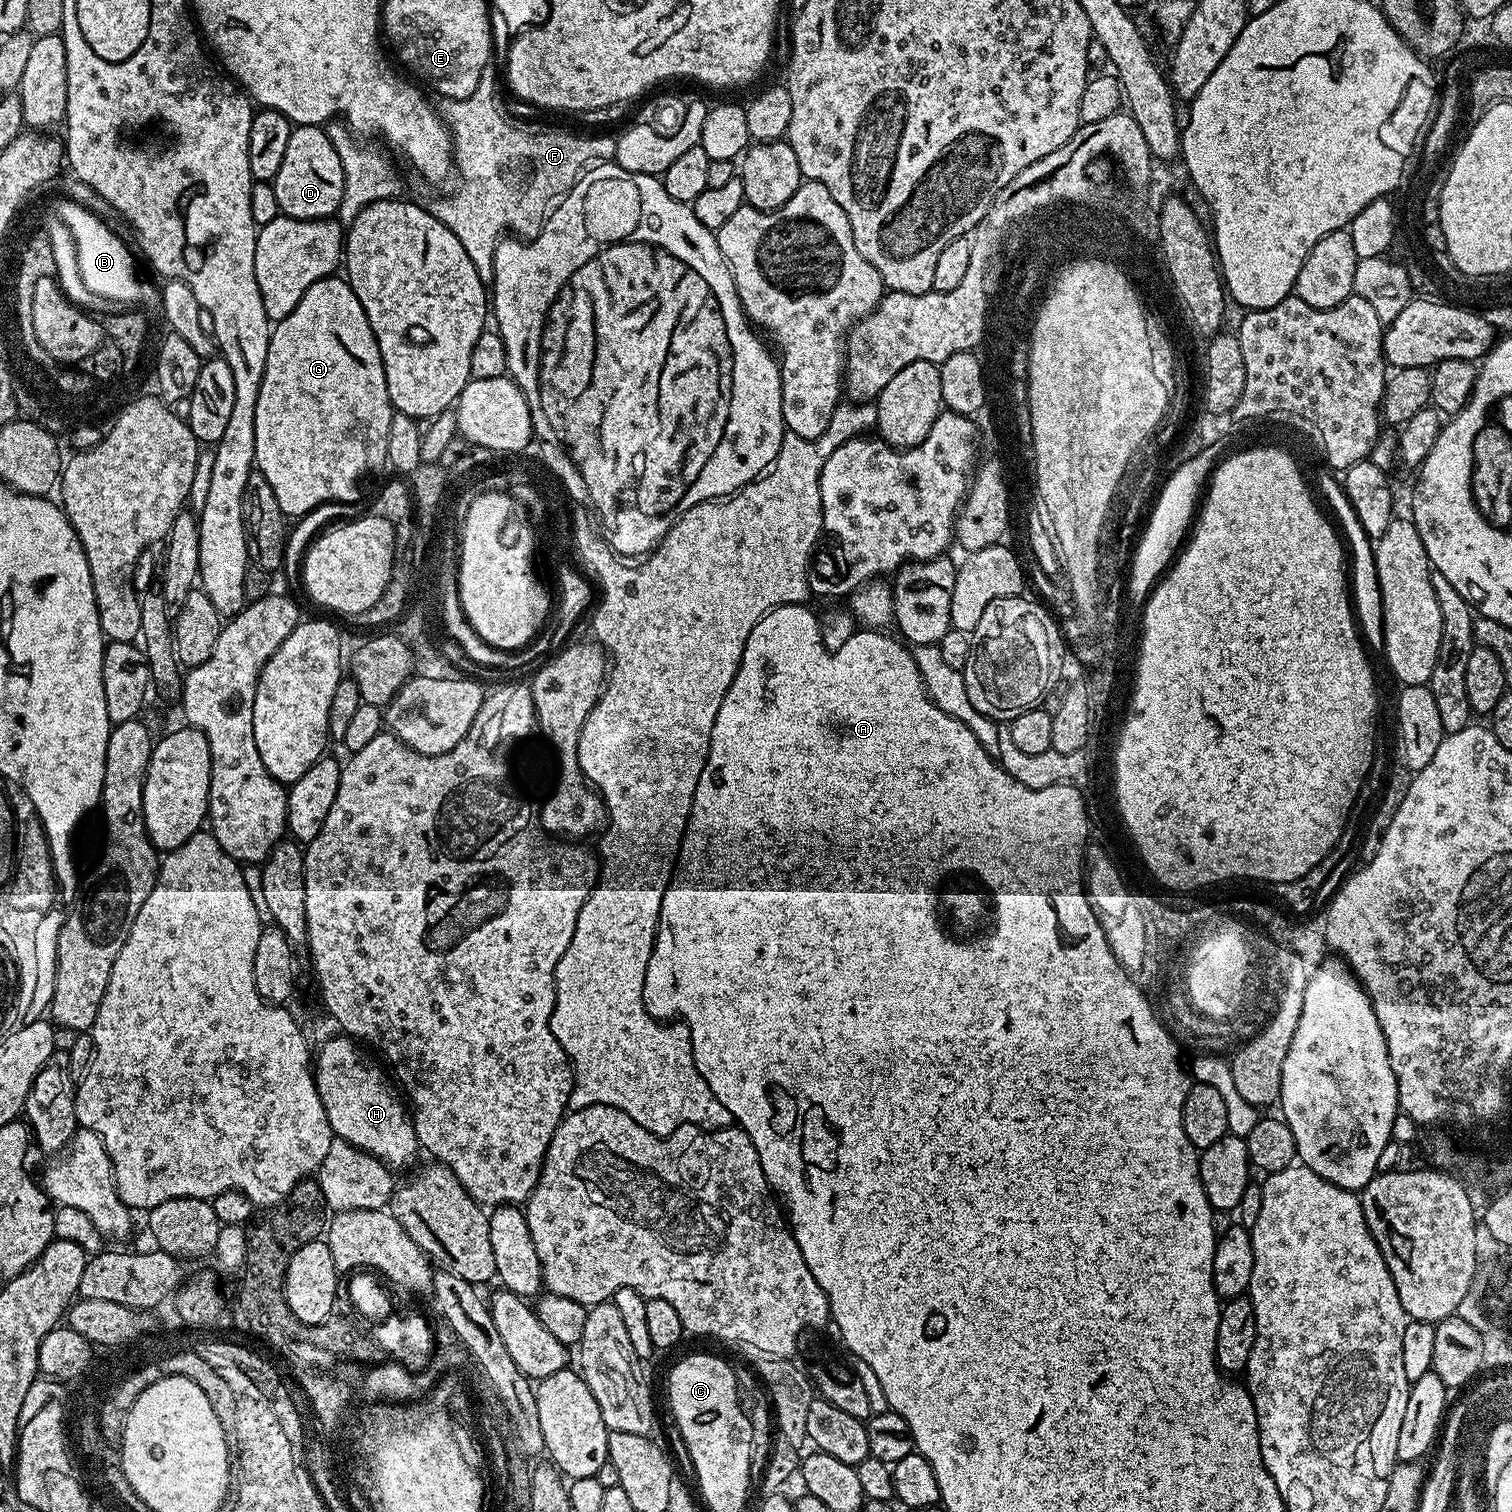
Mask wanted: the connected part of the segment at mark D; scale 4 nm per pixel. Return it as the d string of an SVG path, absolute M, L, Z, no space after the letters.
M314 124L293 127L290 143L282 158L282 167L270 183L274 194L278 194L278 206L283 215L296 220L327 220L335 217L344 200L344 171L338 150L334 150L327 131Z

